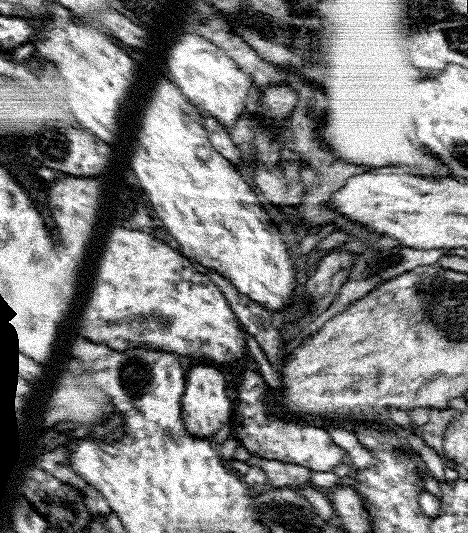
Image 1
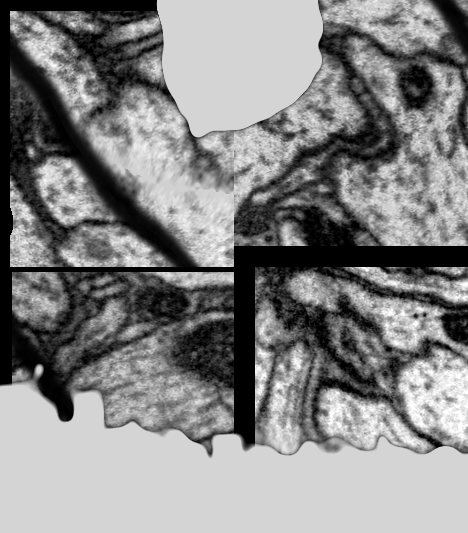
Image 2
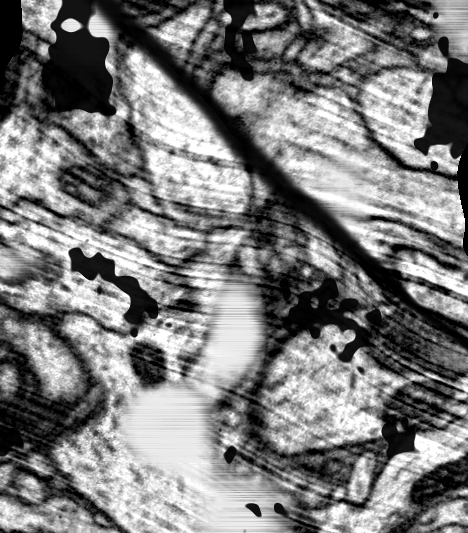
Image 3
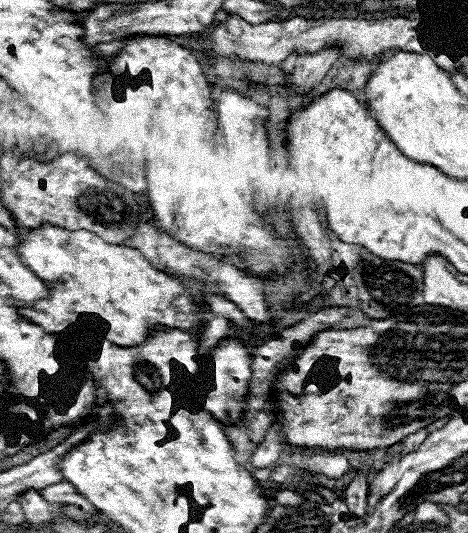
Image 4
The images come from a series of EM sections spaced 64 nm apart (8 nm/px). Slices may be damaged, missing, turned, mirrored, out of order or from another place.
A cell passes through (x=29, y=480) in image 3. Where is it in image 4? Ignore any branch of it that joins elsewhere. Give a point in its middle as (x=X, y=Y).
(x=38, y=513)

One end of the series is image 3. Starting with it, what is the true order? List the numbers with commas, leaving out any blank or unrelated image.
3, 4, 2, 1

